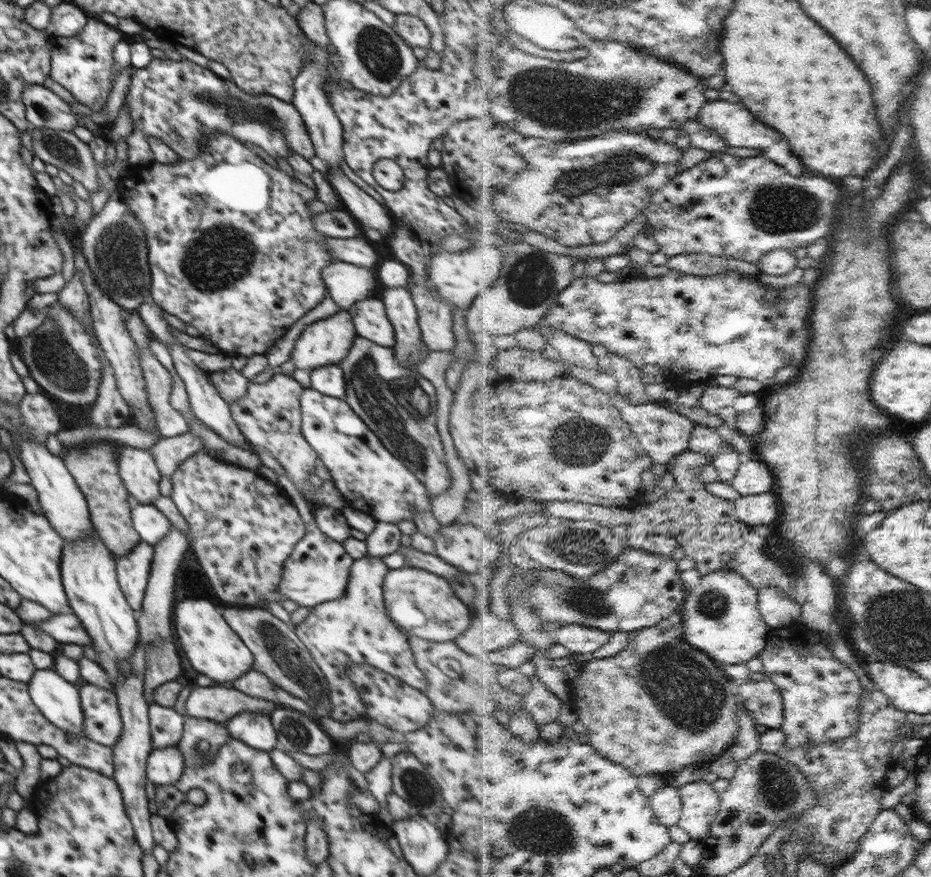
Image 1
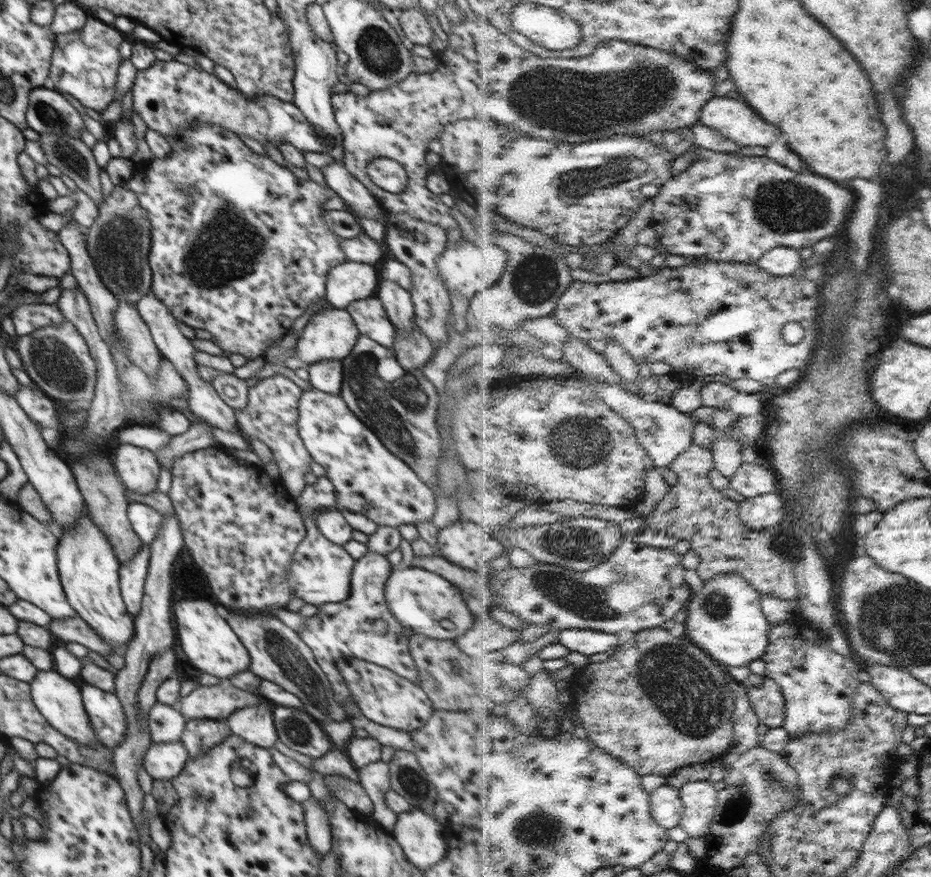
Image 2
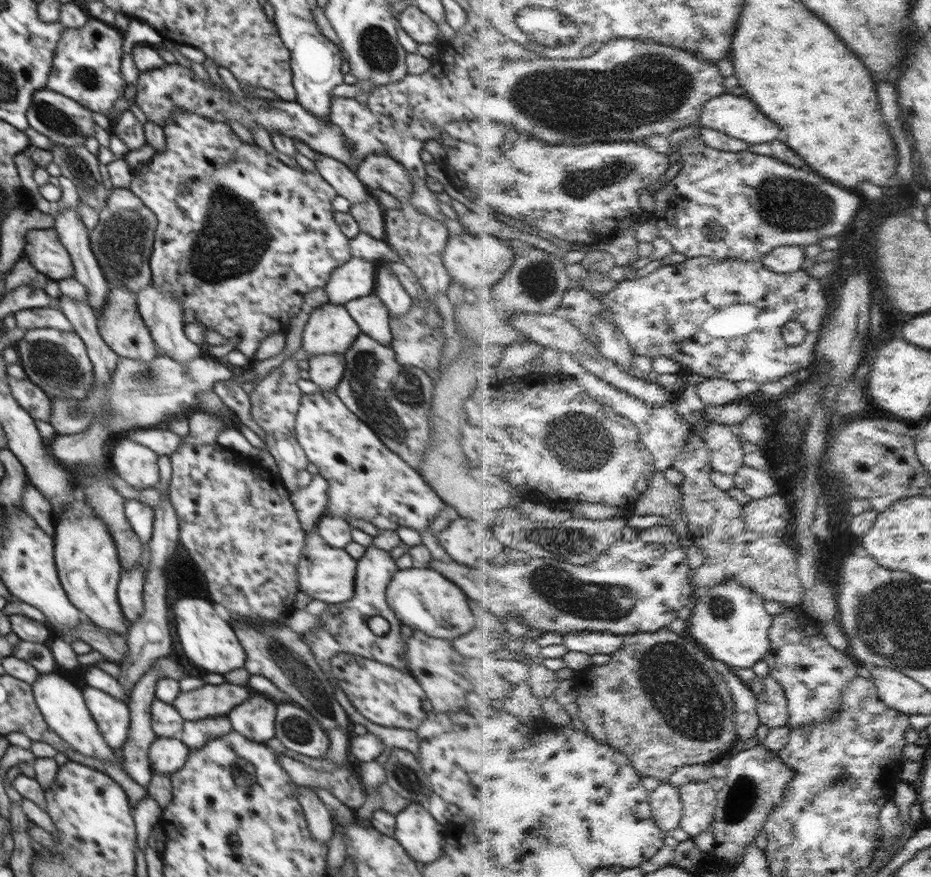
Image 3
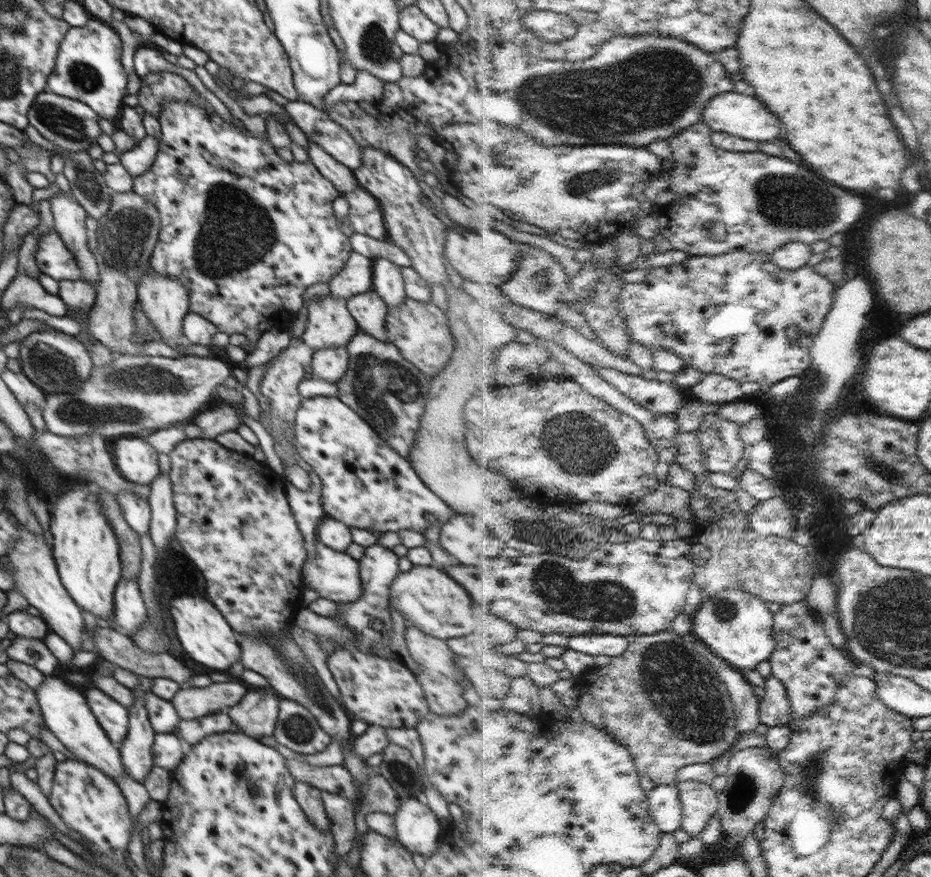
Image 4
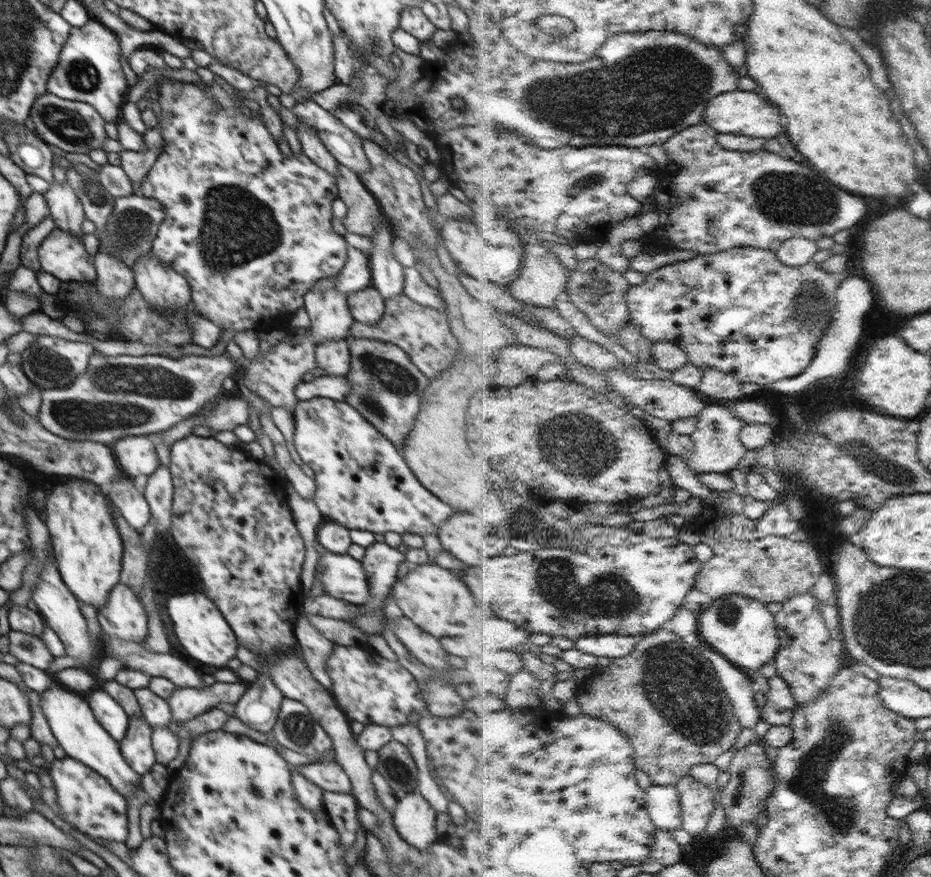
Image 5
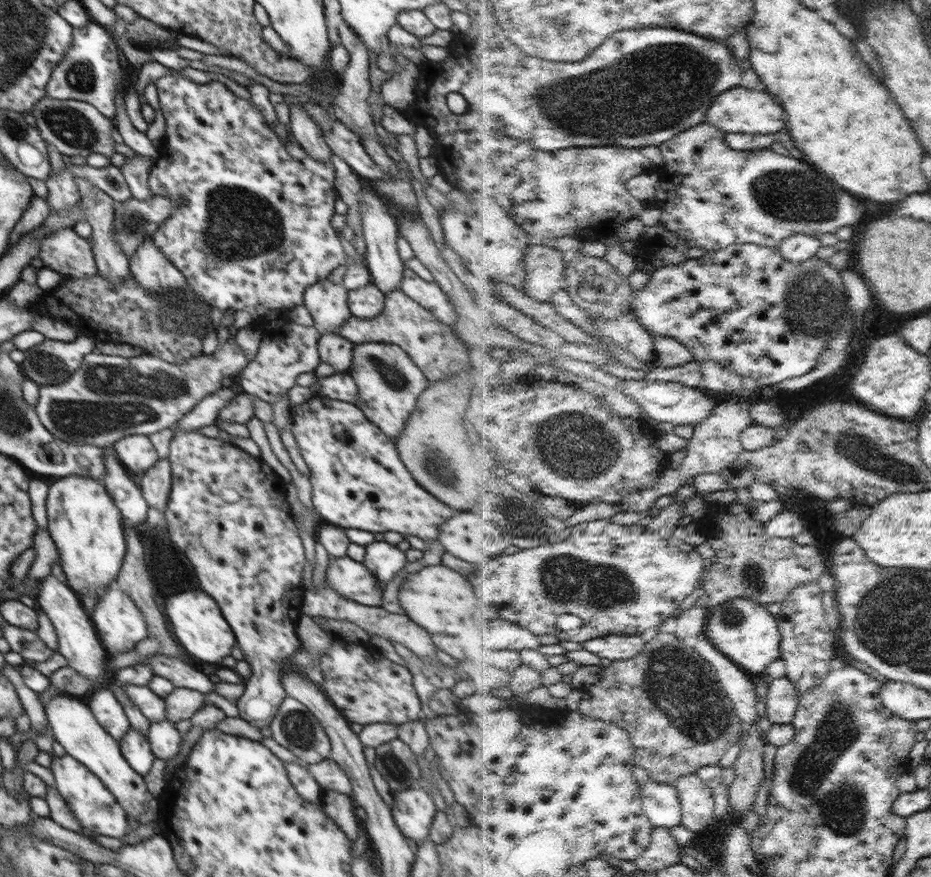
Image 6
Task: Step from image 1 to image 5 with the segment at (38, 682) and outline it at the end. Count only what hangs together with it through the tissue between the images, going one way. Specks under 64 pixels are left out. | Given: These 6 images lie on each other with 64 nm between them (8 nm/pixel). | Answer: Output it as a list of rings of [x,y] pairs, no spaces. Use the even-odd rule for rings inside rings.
[[[56,682],[40,695],[42,696],[40,705],[52,734],[67,756],[79,760],[94,772],[98,772],[102,778],[108,780],[108,784],[112,784],[112,788],[118,794],[122,794],[127,802],[130,801],[130,796],[136,794],[136,788],[142,788],[142,776],[136,774],[136,771],[126,763],[119,742],[115,741],[97,721],[85,696],[72,693]]]

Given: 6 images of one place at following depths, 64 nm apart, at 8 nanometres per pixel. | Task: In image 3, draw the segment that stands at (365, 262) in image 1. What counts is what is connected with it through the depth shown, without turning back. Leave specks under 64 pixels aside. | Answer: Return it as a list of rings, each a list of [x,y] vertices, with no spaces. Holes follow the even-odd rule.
[[[358,233],[354,238],[349,239],[351,257],[358,257],[366,260],[382,260],[400,262],[402,257],[396,254],[386,240],[375,239],[364,233]]]

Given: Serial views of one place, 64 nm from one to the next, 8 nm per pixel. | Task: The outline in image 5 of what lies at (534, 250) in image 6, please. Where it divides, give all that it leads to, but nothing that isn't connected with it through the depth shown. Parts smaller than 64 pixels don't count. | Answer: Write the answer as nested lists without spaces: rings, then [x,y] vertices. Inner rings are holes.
[[[526,244],[526,258],[522,268],[522,276],[509,286],[513,295],[524,304],[542,305],[544,307],[558,307],[557,300],[565,296],[569,290],[570,270],[562,261],[562,257],[550,250],[550,246]]]

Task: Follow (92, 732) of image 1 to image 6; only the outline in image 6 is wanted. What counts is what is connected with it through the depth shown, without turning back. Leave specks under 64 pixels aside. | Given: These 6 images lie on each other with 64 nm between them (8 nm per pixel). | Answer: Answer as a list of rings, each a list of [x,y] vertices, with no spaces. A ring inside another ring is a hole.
[[[110,690],[97,691],[86,700],[96,720],[104,727],[110,736],[119,741],[130,730],[131,724],[118,703],[116,696]]]

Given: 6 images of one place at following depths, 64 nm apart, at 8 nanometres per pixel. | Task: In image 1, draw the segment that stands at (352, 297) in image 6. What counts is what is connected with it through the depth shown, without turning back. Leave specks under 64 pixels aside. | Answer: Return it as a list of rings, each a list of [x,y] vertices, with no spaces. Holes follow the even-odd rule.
[[[377,295],[356,301],[348,310],[357,336],[379,346],[393,349],[396,345],[395,330],[387,317],[384,303]]]

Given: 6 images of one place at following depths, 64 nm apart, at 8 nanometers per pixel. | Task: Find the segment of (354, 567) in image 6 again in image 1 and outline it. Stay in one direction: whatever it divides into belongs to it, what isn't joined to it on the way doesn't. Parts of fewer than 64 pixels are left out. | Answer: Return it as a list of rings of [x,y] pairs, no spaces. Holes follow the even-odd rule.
[[[280,475],[280,486],[286,489],[287,496],[296,507],[305,524],[305,534],[300,538],[293,554],[285,563],[285,570],[279,592],[286,600],[294,601],[299,607],[316,607],[322,602],[338,601],[346,595],[350,579],[350,570],[355,562],[337,541],[326,536],[317,526],[304,495],[286,477]]]

